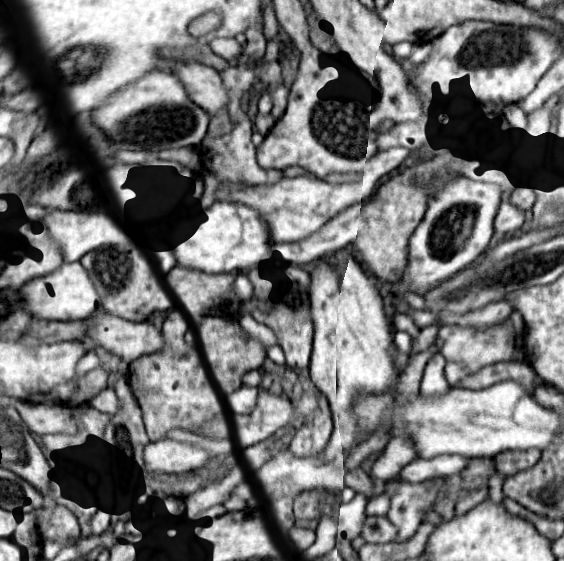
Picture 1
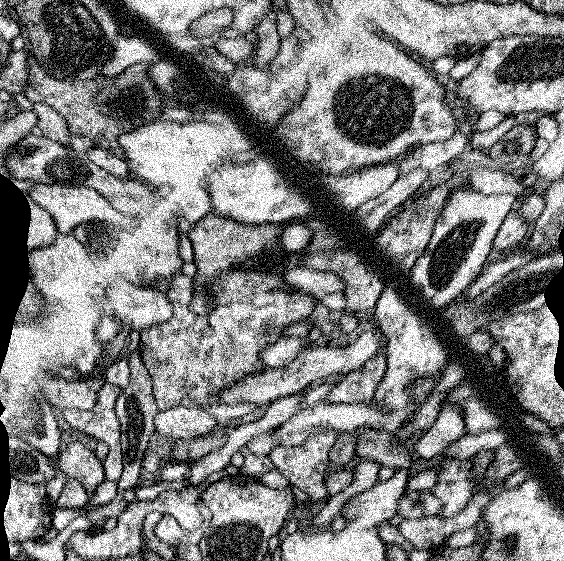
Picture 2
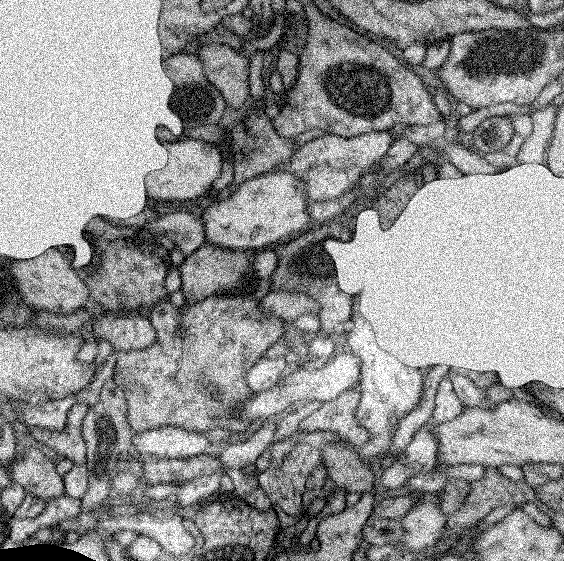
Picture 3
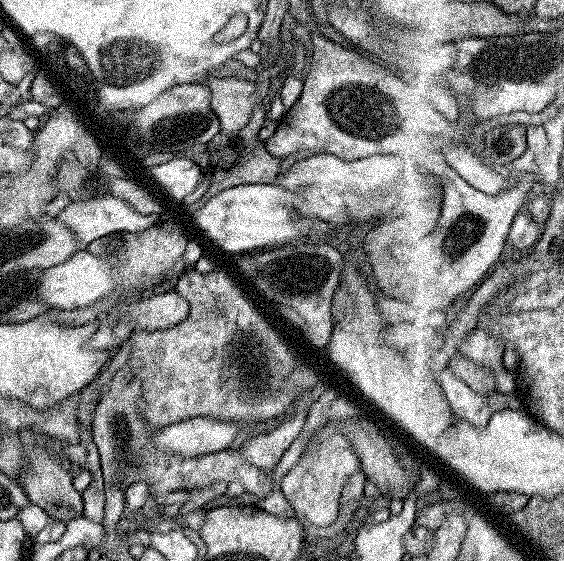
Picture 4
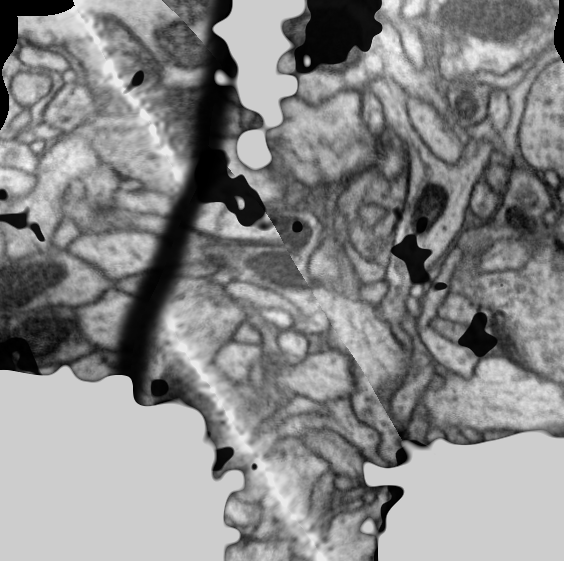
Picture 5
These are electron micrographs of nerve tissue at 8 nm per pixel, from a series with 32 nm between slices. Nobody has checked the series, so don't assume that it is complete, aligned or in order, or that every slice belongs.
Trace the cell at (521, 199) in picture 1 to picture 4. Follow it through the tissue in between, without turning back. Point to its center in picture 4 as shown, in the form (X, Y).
(539, 208)

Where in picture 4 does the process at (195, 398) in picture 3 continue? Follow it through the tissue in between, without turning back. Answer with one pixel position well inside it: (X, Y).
(235, 350)

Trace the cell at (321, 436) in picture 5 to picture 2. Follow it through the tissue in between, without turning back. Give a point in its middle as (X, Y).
(375, 446)

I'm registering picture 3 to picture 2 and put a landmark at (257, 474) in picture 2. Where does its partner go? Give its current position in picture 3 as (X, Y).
(247, 496)

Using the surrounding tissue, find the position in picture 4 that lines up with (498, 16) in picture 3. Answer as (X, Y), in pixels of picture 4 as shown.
(503, 21)

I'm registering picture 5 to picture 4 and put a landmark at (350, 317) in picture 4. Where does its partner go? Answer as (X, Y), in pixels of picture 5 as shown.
(330, 276)

